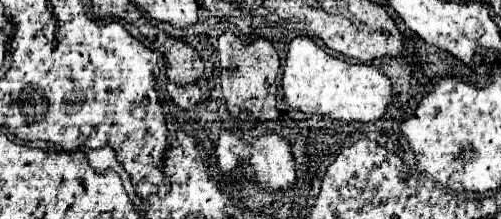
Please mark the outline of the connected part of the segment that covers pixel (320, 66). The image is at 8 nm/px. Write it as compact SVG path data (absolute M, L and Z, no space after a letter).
M296 36L288 46L282 88L286 104L304 114L322 114L338 122L376 122L392 100L392 86L386 74L374 64L356 66L330 56L310 36Z

